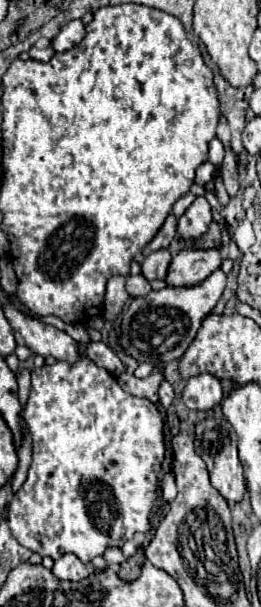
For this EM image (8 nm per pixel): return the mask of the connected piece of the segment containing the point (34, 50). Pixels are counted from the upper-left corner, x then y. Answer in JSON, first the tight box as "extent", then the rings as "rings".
{"extent":[29,45,55,63],"rings":[[[33,45],[31,49],[29,49],[29,55],[33,57],[33,59],[37,59],[37,61],[43,61],[43,63],[47,63],[53,55],[55,55],[55,49],[51,47],[51,45],[47,45],[47,47],[43,47],[43,49],[39,49],[37,45]]]}

